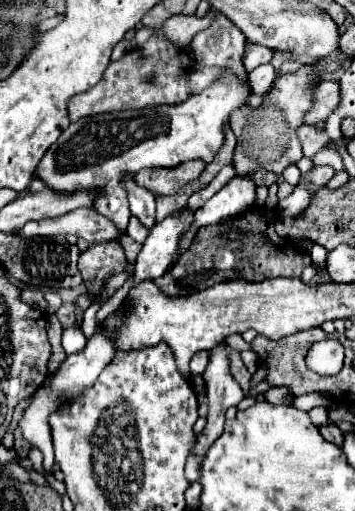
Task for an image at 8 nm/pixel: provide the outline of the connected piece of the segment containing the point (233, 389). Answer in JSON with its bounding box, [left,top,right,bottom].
[186,344,244,482]

